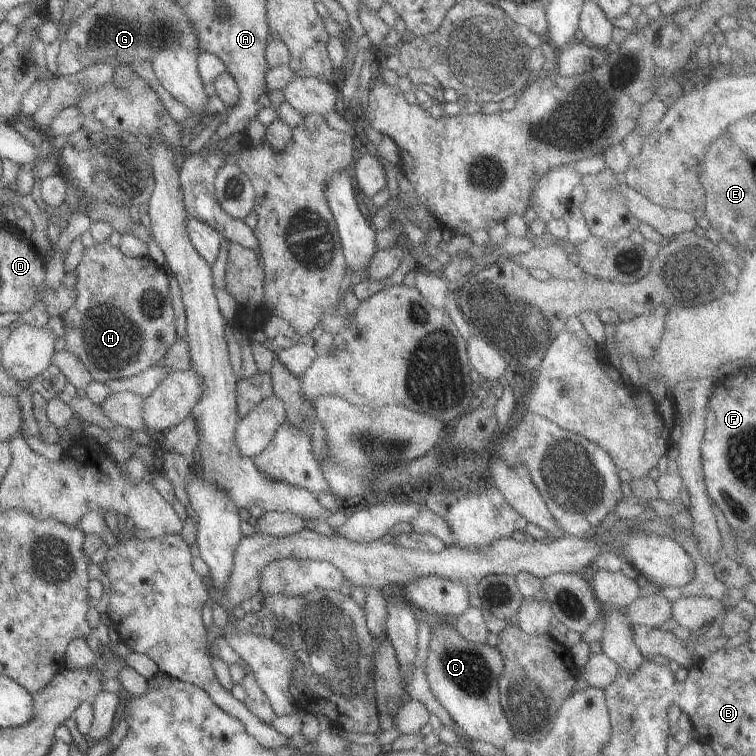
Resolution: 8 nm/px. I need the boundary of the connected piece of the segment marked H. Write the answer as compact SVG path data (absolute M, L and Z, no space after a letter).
M94 242L83 251L75 269L76 302L60 317L64 322L64 351L74 354L84 364L94 381L107 384L120 378L131 378L158 365L177 340L175 315L169 296L169 276L163 266L148 255L126 257L114 242Z

